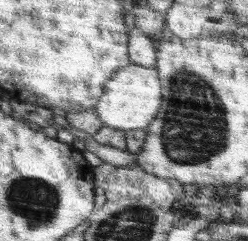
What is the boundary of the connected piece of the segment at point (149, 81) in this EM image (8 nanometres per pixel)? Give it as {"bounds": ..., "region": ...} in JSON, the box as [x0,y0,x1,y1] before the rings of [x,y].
{"bounds":[96,63,164,131],"region":[[[133,63],[127,68],[121,69],[110,80],[107,92],[101,98],[96,110],[105,124],[110,127],[124,131],[138,128],[145,130],[153,124],[153,120],[156,120],[157,116],[160,116],[164,102],[164,84],[161,81],[159,69]]]}

